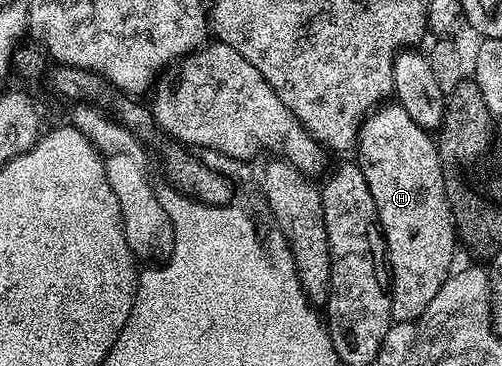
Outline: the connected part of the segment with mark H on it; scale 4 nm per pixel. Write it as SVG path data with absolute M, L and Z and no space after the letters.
M386 102L373 109L364 120L361 121L361 131L359 133L359 147L356 149L356 163L361 165L363 170L363 178L367 178L367 186L371 190L371 198L375 198L375 206L377 207L377 223L381 226L381 235L385 238L385 251L387 253L387 267L391 277L391 314L393 320L400 322L402 320L414 320L423 314L423 310L427 310L427 306L431 306L431 298L435 298L435 294L439 294L439 290L443 286L443 282L454 271L453 255L459 249L459 241L457 239L457 230L453 226L453 211L449 209L449 199L445 193L445 184L443 174L440 168L440 158L438 156L438 141L431 135L430 129L424 128L416 124L411 118L411 114L407 114L407 110L403 110L403 106L396 102Z

